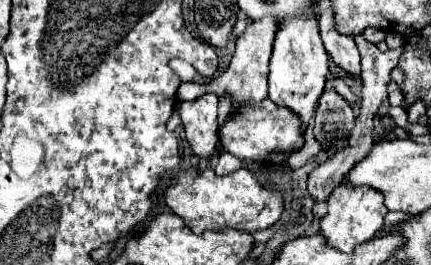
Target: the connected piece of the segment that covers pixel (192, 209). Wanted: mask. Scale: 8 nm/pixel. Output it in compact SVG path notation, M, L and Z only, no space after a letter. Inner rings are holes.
M189 168L167 186L165 202L177 216L185 220L185 224L195 234L223 228L235 228L245 232L265 230L273 226L285 210L283 194L269 184L261 184L257 176L247 168L239 168L227 176L217 176L211 168L203 170L201 174Z

